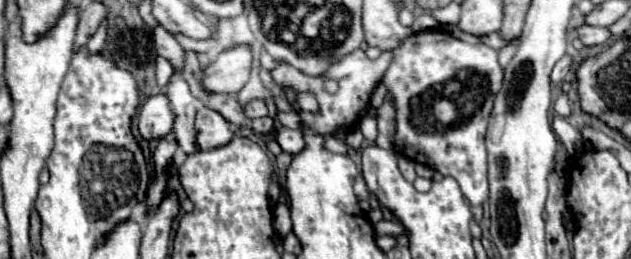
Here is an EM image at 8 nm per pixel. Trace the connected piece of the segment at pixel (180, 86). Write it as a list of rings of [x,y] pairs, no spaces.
[[[173,68],[173,76],[171,76],[169,84],[165,86],[165,96],[169,98],[171,110],[175,112],[173,132],[175,132],[177,144],[181,146],[183,152],[191,154],[191,152],[197,150],[195,148],[195,130],[193,130],[197,100],[193,98],[189,84],[185,82],[179,68]]]

